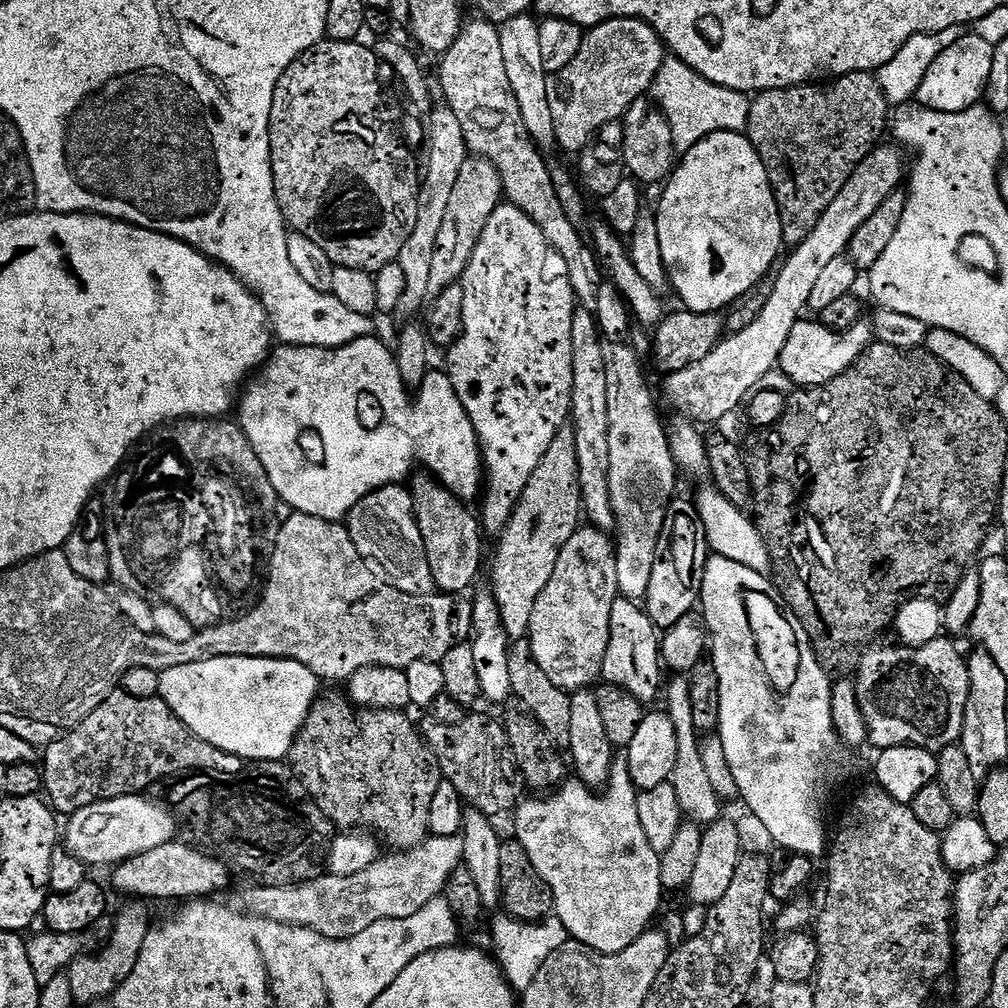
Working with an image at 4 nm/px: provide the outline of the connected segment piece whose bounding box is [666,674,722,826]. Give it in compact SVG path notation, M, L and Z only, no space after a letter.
M676 674L672 681L667 681L668 705L666 711L668 717L674 722L674 730L678 734L678 762L674 762L672 779L670 783L681 803L681 810L687 814L695 823L701 826L713 824L714 821L721 819L722 801L718 793L714 792L713 783L710 782L709 775L706 774L705 763L702 762L700 753L700 743L698 739L698 729L694 722L694 706L692 705L692 685L689 677L684 674Z

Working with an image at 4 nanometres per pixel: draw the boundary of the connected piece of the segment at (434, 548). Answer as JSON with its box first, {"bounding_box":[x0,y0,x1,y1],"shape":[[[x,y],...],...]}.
{"bounding_box":[410,470,481,582],"shape":[[[427,470],[417,471],[411,477],[410,491],[416,521],[420,523],[420,529],[424,535],[434,578],[438,582],[474,579],[476,563],[480,560],[481,521],[477,517],[475,520],[468,513],[469,505],[465,501],[455,496],[447,486],[440,483],[439,479]]]}

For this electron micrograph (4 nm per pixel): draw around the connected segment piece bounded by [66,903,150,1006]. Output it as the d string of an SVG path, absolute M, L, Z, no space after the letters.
M143 903L136 904L133 908L128 908L116 920L116 925L112 928L112 933L108 936L108 945L101 952L96 952L93 956L81 954L76 957L74 963L67 968L66 975L70 982L71 989L74 990L77 1005L95 1005L97 1000L105 1000L134 970L138 962L138 954L142 954L142 946L146 942L150 931L148 924L148 912L143 908Z

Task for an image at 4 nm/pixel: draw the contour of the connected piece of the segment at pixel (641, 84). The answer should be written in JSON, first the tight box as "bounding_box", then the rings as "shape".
{"bounding_box":[546,16,666,154],"shape":[[[613,16],[611,20],[603,20],[600,24],[591,25],[587,29],[584,43],[580,45],[578,54],[572,63],[549,75],[546,82],[546,94],[550,102],[550,114],[554,118],[555,143],[561,144],[573,154],[589,147],[588,139],[603,126],[607,120],[623,117],[633,103],[649,87],[650,81],[660,67],[665,55],[666,45],[656,29],[647,20],[627,16]]]}

